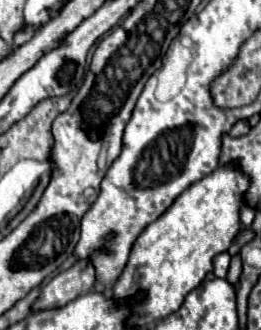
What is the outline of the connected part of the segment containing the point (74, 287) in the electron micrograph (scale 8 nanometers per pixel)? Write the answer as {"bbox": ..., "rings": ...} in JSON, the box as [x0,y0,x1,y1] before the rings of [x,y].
{"bbox":[33,260,95,312],"rings":[[[77,260],[73,268],[57,274],[47,286],[41,288],[37,300],[33,302],[33,312],[47,308],[63,308],[77,296],[89,294],[95,288],[95,270],[89,262]]]}

